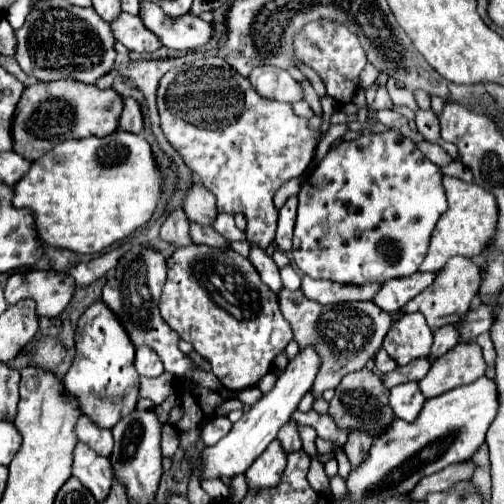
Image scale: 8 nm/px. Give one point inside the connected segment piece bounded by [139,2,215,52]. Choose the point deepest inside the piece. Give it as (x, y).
(187, 33)

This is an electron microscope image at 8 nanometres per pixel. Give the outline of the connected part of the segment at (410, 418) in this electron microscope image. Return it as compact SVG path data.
M405 382L391 388L389 404L393 406L393 412L397 418L405 422L415 422L415 418L419 416L425 404L425 396L421 394L417 382Z

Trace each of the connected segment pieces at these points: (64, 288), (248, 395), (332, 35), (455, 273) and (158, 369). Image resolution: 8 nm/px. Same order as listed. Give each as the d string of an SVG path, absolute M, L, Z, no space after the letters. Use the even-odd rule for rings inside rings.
M31 270L11 274L5 284L5 300L17 304L23 298L31 298L37 304L37 316L55 318L71 302L75 294L73 276L69 272L55 270Z
M252 386L251 388L246 388L238 392L237 398L245 404L253 405L263 396L262 392L257 386Z
M331 20L311 22L295 36L295 54L303 64L311 66L321 76L327 88L327 94L335 102L339 102L339 106L349 104L353 100L357 90L357 78L365 68L367 58L359 44L359 38L353 32L349 32L343 24L331 22Z
M453 258L453 262L449 262L449 266L445 266L445 270L441 270L441 274L435 276L433 284L429 288L425 288L421 294L417 294L403 312L411 314L411 312L421 312L427 320L427 324L431 326L431 330L437 330L441 326L447 324L457 324L461 320L461 314L465 314L465 310L469 310L471 300L477 296L481 286L481 272L477 270L475 262L469 262L467 258Z
M137 348L137 356L135 356L135 368L141 376L161 376L163 374L163 362L157 358L157 354L153 354L153 350L149 348Z

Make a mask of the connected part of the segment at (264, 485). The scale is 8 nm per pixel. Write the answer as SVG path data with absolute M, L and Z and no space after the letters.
M273 440L271 446L245 472L249 492L257 494L261 490L269 490L269 488L279 486L281 474L285 470L285 462L287 462L287 456L281 450L281 444L277 440Z

